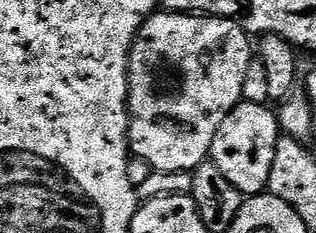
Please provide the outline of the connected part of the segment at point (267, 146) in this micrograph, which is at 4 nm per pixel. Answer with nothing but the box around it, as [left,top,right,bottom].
[210,102,282,197]

